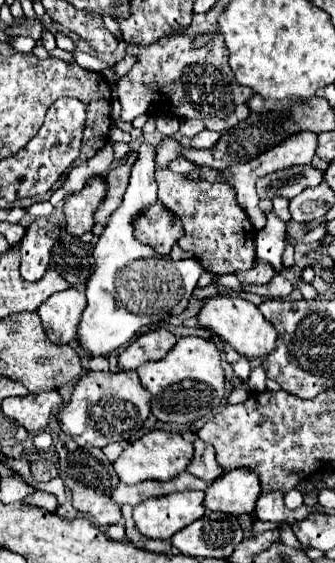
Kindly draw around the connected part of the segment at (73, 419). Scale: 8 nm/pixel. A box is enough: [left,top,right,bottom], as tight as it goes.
[58,372,150,448]

